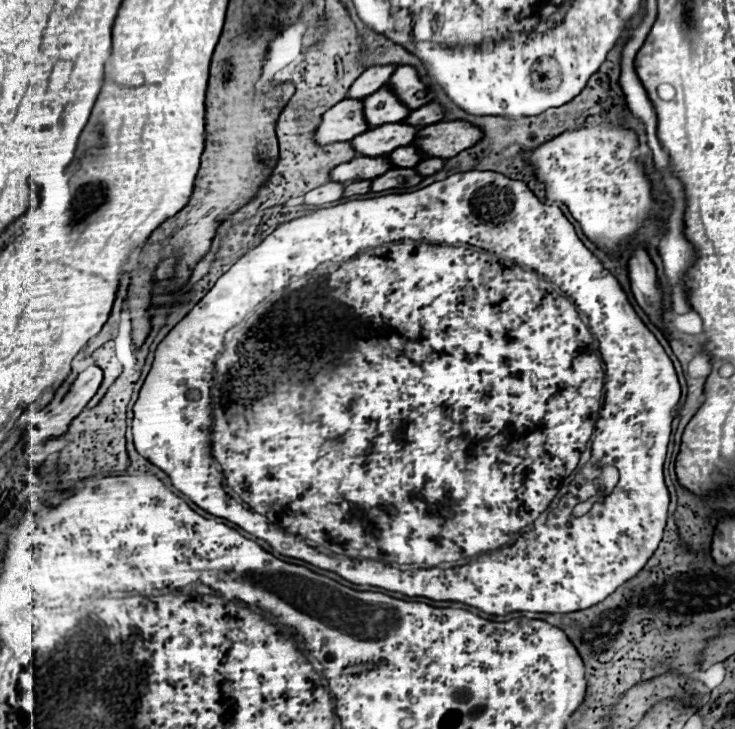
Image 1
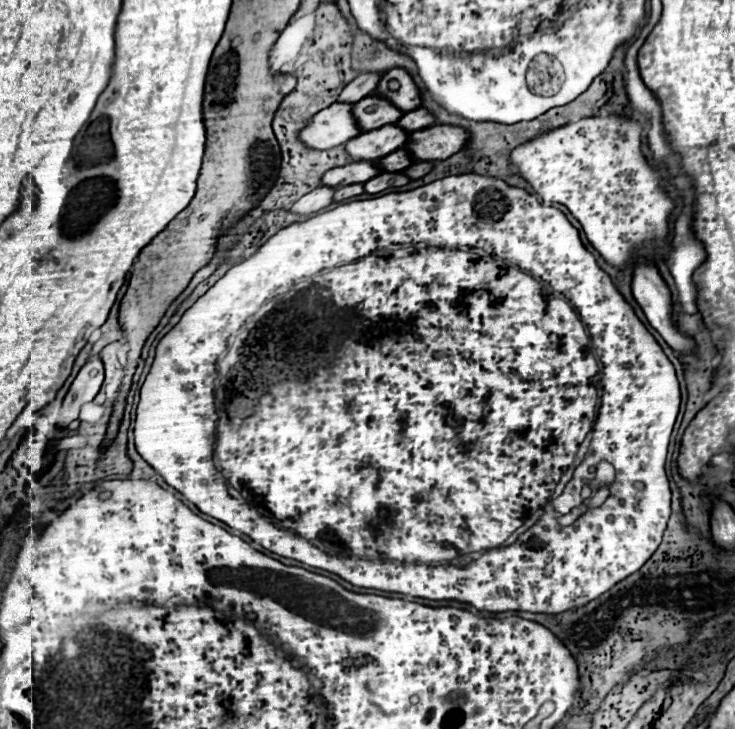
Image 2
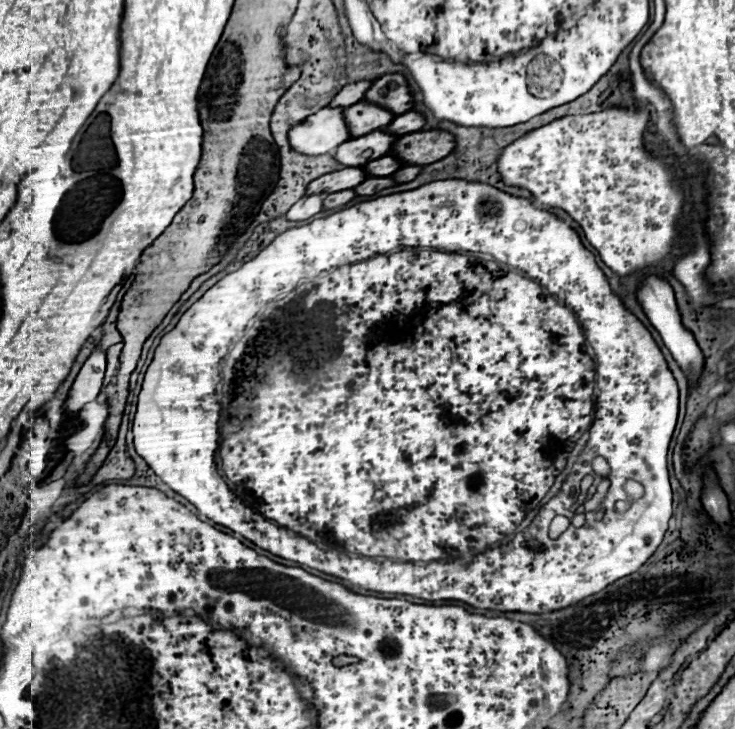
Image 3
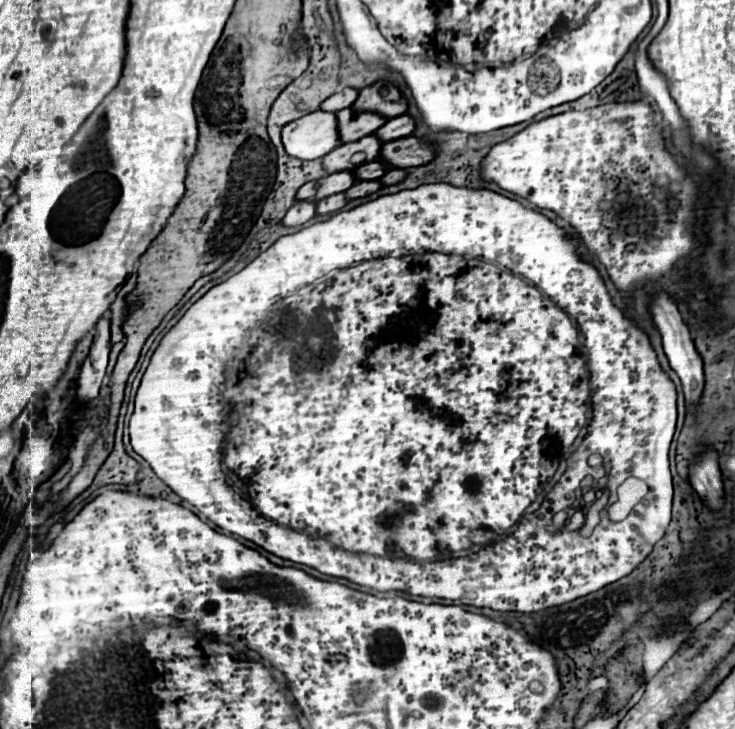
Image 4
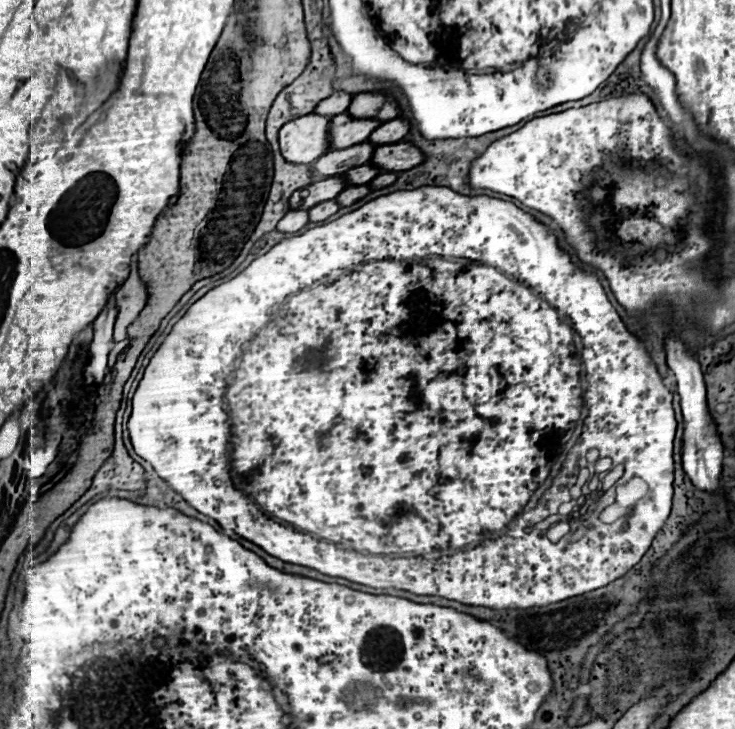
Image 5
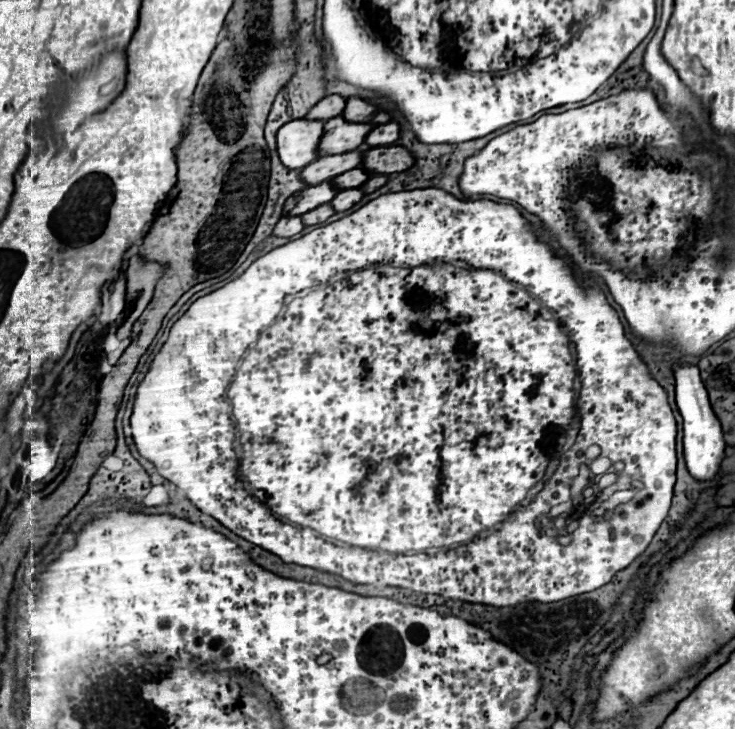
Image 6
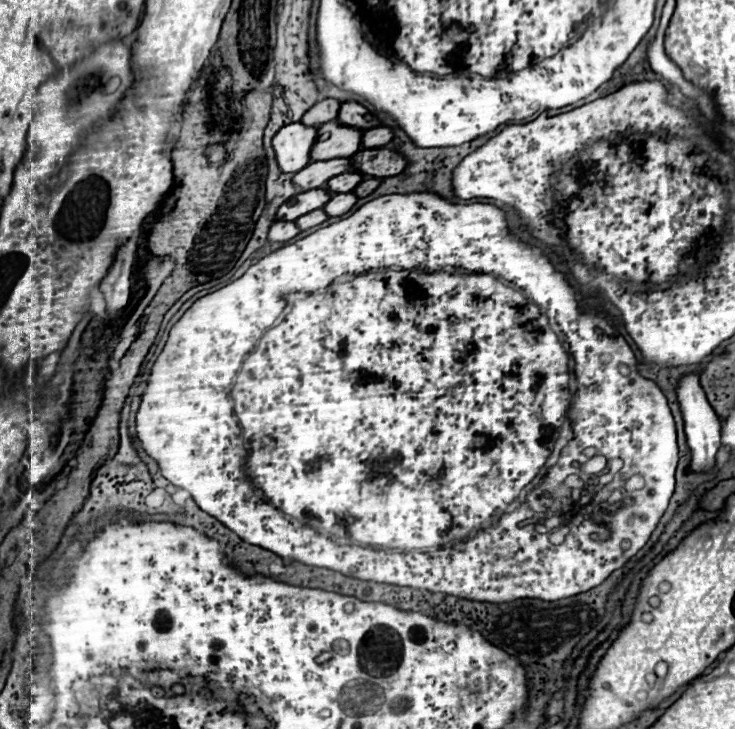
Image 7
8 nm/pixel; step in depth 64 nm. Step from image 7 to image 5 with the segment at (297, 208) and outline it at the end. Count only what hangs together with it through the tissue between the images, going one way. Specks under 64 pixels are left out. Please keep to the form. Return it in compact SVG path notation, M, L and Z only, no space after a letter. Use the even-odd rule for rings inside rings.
M340 176L314 182L292 194L290 208L314 208L324 200L334 200L344 188L346 188L346 182Z

